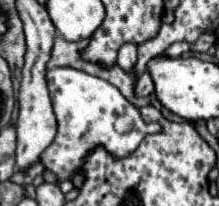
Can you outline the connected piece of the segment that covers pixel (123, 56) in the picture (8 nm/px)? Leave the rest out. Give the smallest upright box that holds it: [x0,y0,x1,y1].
[118,43,136,73]

